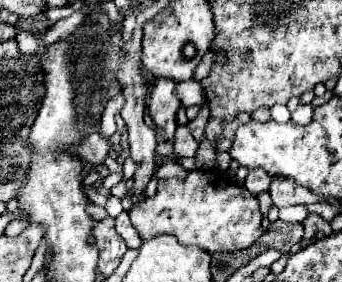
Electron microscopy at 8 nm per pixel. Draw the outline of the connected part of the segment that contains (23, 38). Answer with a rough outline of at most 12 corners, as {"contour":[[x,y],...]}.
{"contour":[[18,30],[16,42],[24,54],[38,50],[28,30]]}

